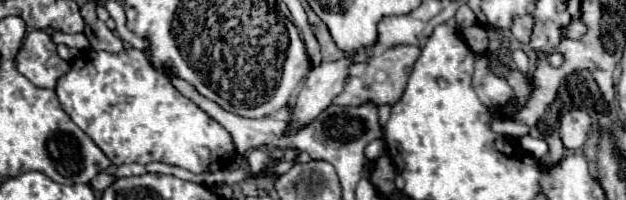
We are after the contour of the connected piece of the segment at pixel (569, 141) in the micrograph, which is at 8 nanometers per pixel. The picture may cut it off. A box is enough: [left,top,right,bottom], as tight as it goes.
[560,109,592,149]

